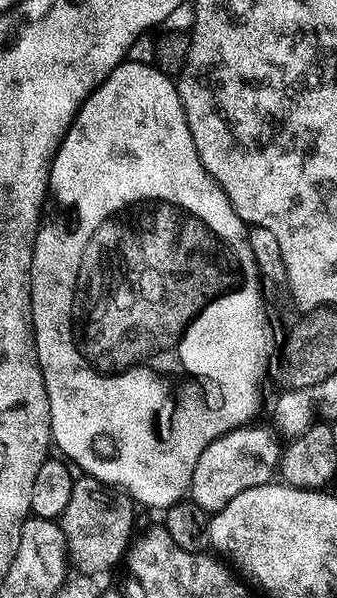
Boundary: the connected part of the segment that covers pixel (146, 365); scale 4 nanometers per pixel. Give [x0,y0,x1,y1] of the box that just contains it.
[31,60,273,508]

